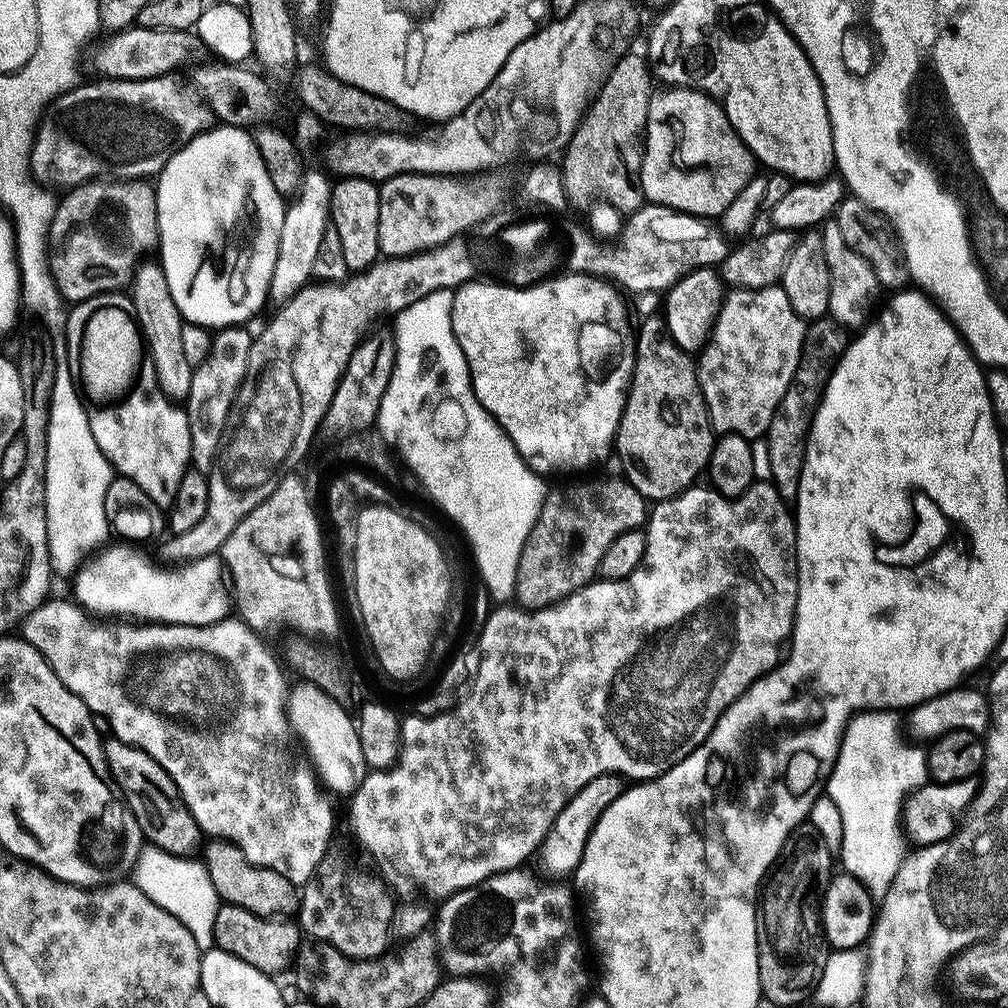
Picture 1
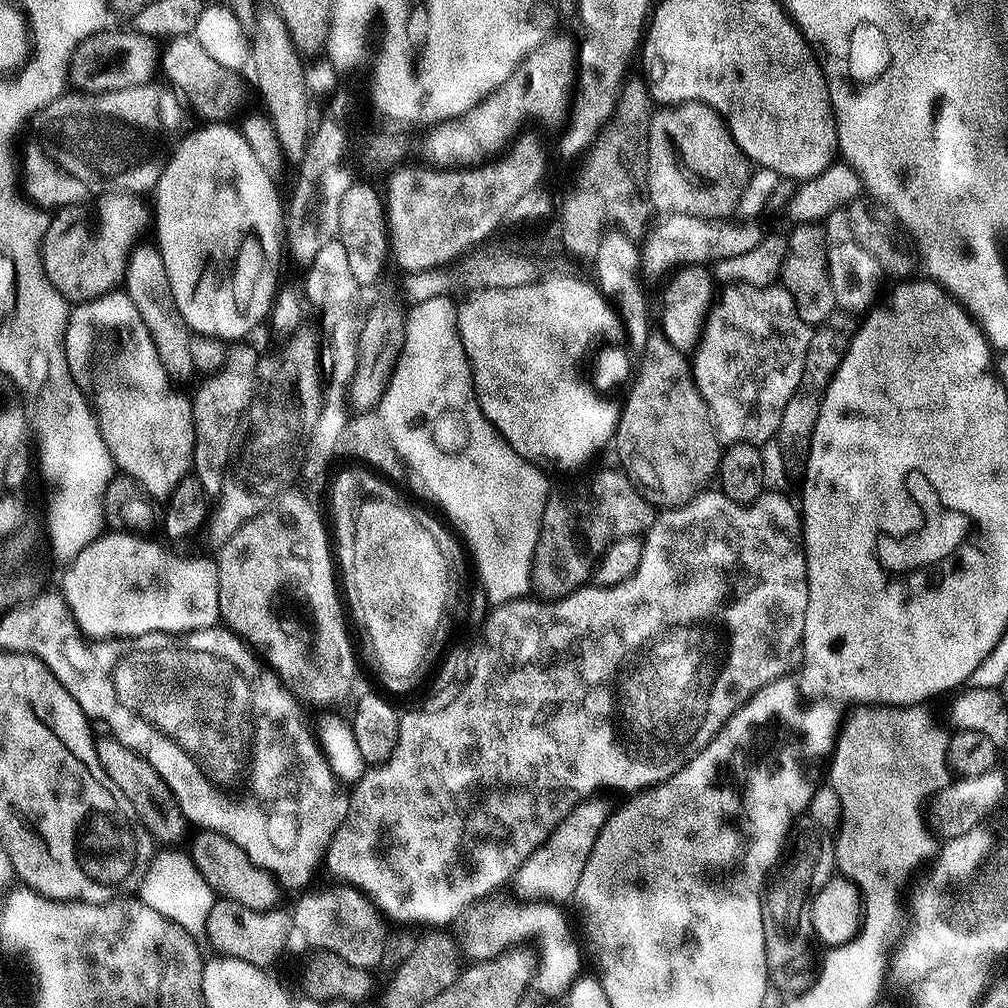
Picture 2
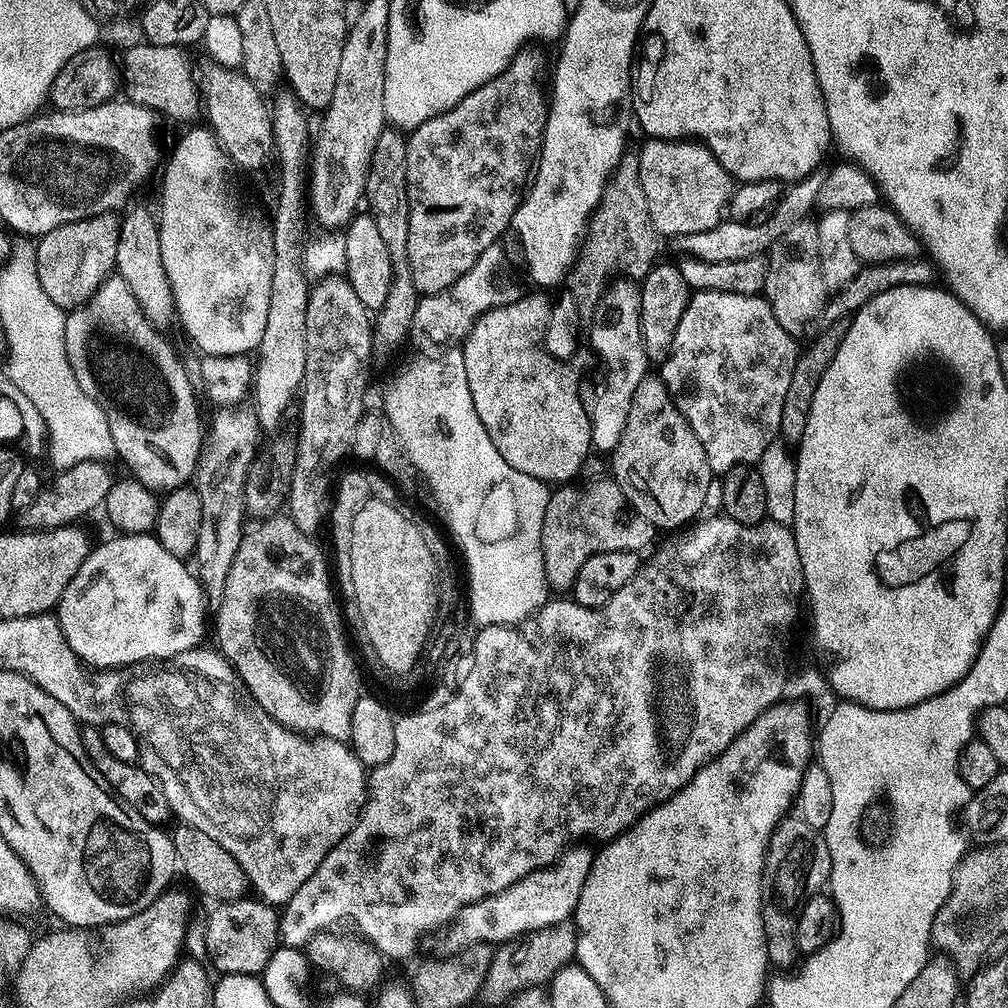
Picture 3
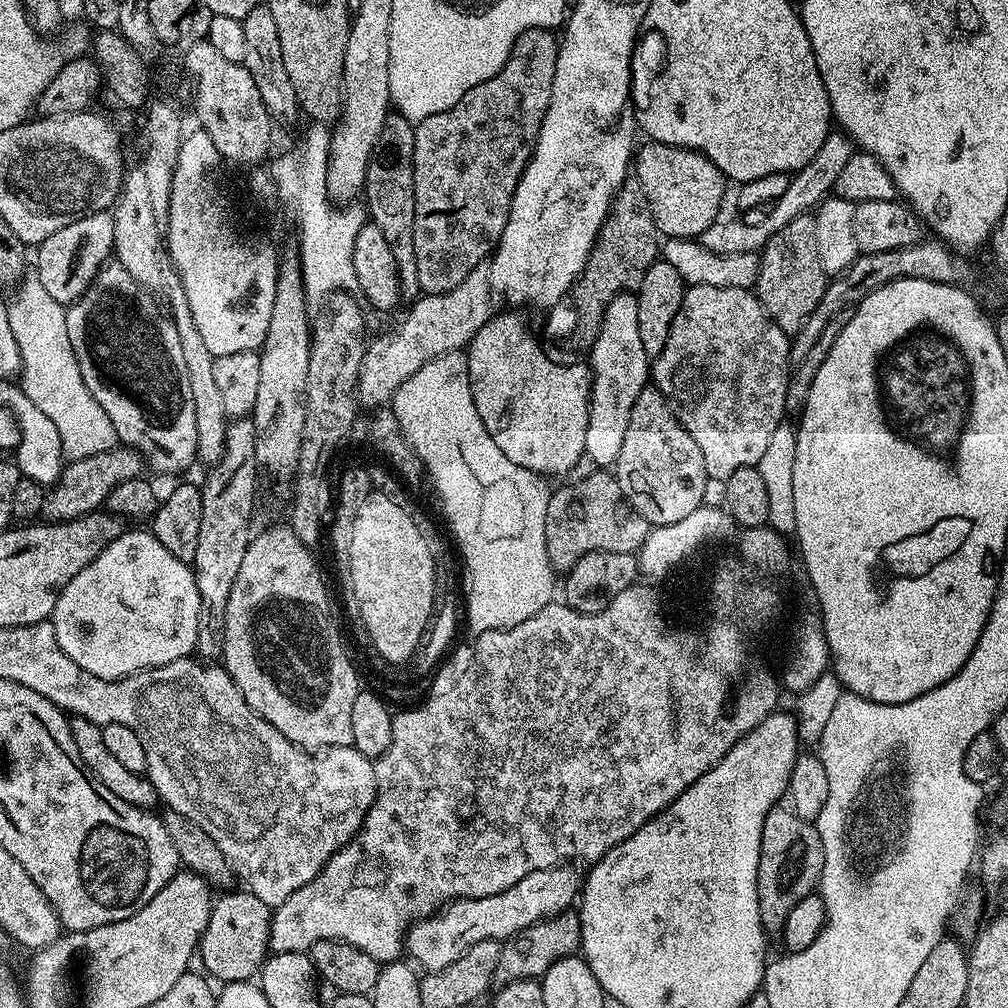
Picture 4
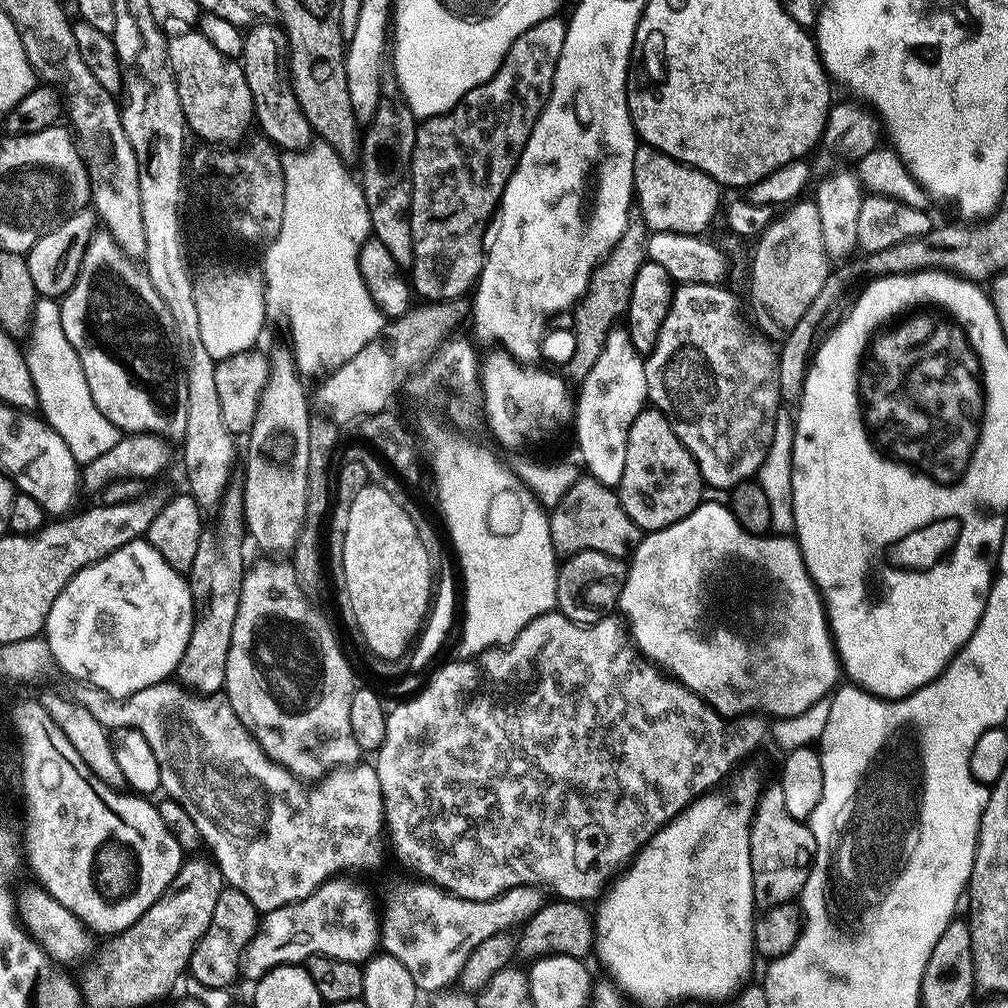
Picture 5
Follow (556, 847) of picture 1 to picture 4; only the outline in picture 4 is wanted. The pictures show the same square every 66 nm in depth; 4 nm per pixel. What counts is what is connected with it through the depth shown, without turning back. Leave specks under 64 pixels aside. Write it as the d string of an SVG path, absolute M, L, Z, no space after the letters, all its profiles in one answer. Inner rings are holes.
M557 866L538 870L496 896L445 903L435 914L419 919L409 927L404 937L407 959L421 969L424 967L425 973L440 972L450 966L450 962L458 962L458 958L462 958L462 954L478 942L503 942L539 920L569 911L582 888L581 874L579 876L572 868L575 867Z

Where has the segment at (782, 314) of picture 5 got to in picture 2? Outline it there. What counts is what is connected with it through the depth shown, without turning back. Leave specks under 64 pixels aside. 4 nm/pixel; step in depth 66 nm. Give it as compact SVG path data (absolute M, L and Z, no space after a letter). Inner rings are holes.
M823 223L796 224L792 233L787 233L788 249L784 255L782 287L792 300L795 315L805 325L819 326L829 319L836 308L836 293L832 291L828 259L826 258L826 234Z

